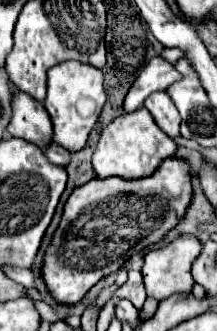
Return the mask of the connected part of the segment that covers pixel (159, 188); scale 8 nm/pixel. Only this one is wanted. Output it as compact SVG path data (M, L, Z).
M176 158L162 162L158 172L148 178L94 178L78 186L66 200L62 220L44 252L40 276L46 290L58 304L80 302L98 280L118 272L132 254L160 242L180 222L190 200L190 168Z

